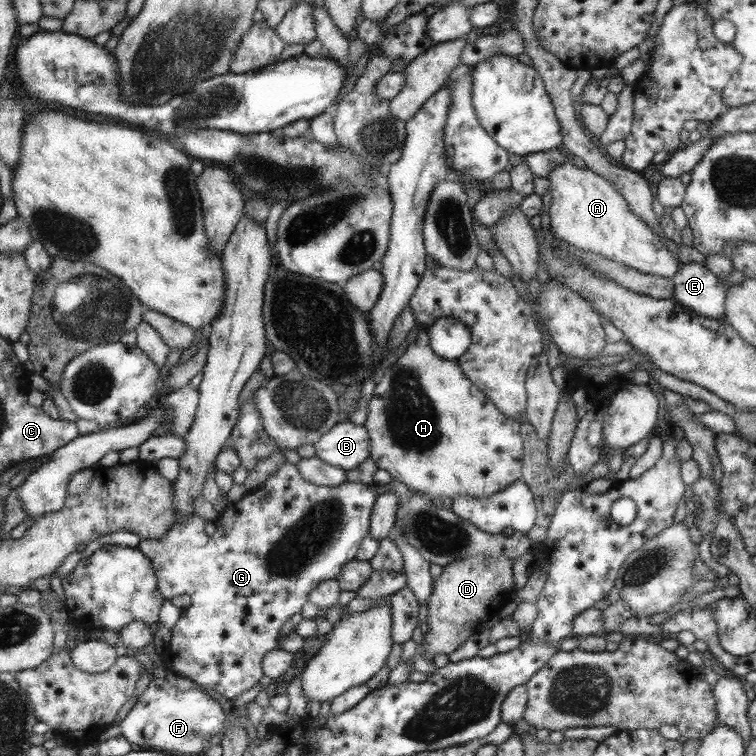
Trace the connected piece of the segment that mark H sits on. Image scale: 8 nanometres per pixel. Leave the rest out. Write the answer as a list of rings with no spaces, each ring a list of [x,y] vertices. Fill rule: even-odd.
[[[425,329],[418,332],[414,343],[389,365],[380,381],[374,384],[368,400],[366,421],[369,456],[377,469],[385,470],[413,494],[422,492],[435,501],[442,496],[481,498],[491,496],[515,483],[521,474],[521,438],[519,421],[505,415],[463,373],[455,360],[437,356],[429,346]]]

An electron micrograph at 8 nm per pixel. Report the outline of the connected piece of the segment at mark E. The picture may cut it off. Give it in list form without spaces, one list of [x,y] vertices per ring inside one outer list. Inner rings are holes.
[[[690,262],[679,266],[679,272],[671,277],[674,286],[673,300],[683,307],[689,307],[697,314],[707,318],[717,319],[723,317],[725,286],[720,278],[712,273],[704,264]]]

